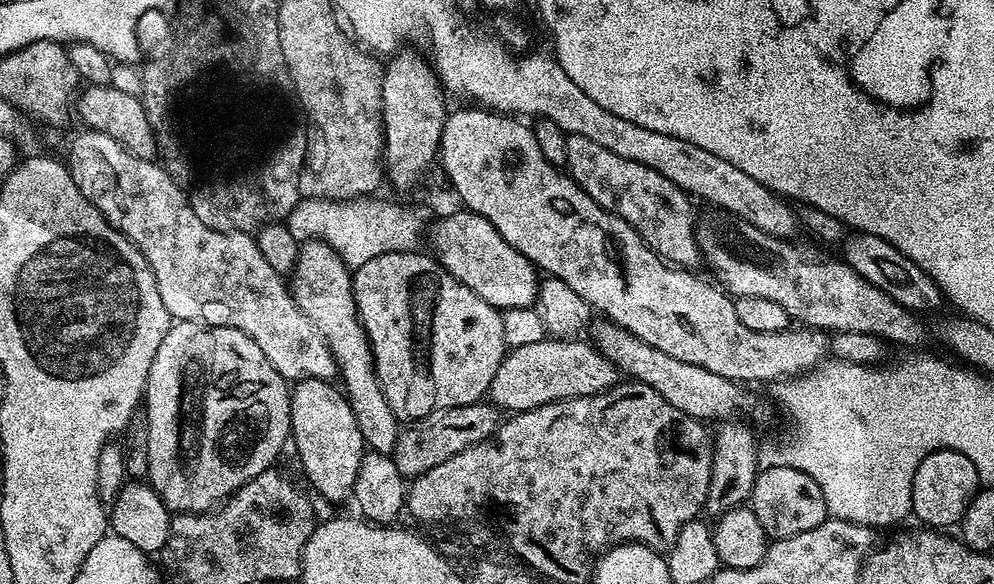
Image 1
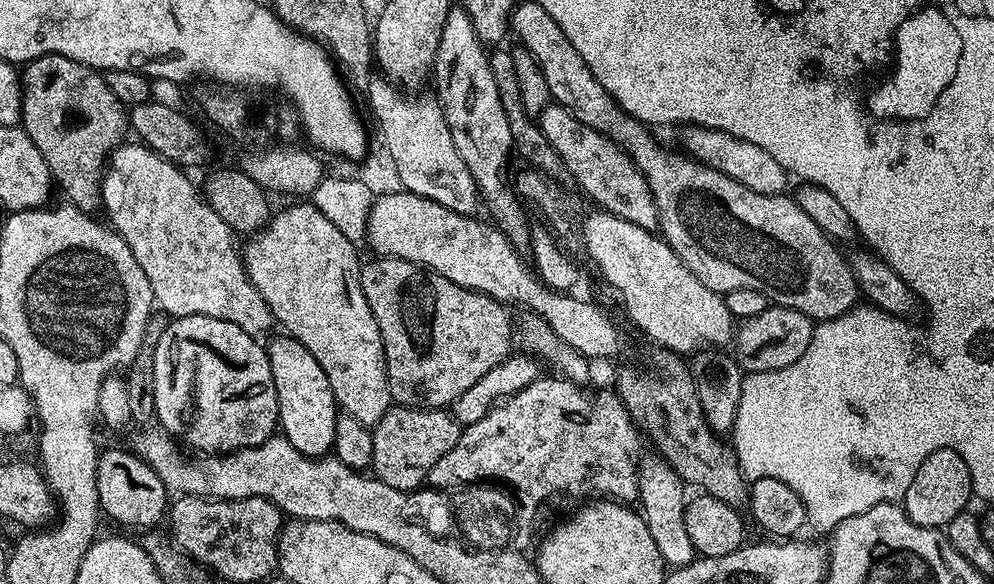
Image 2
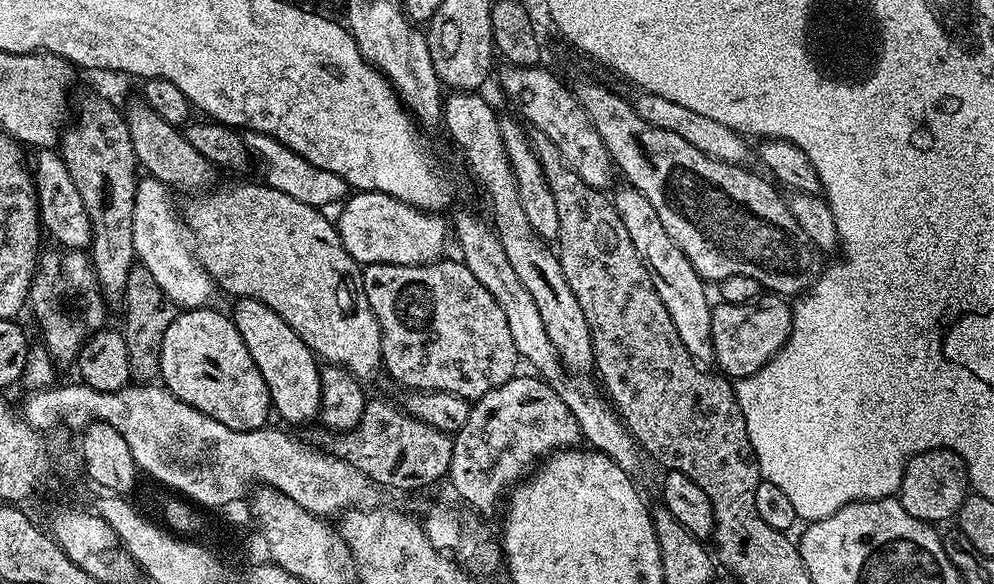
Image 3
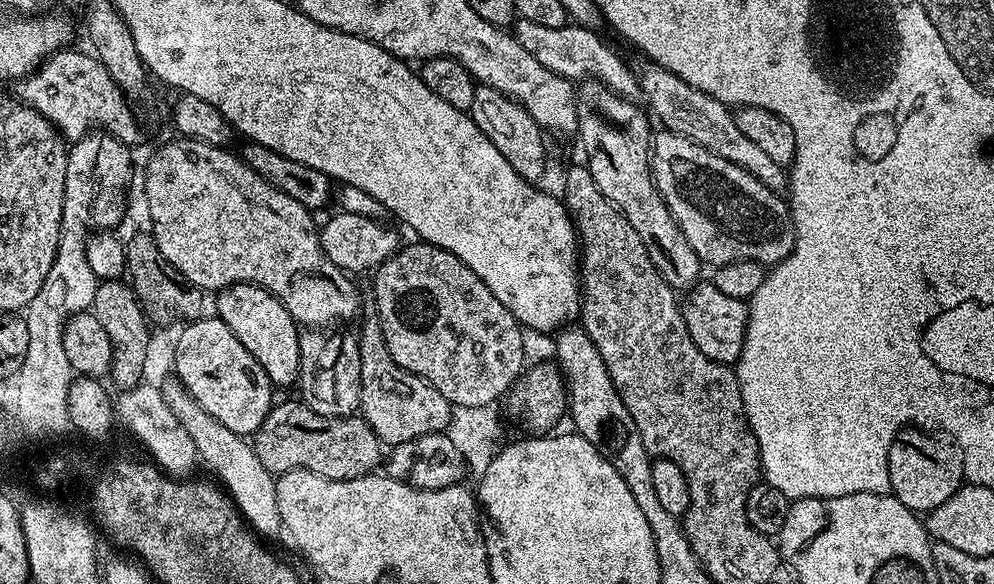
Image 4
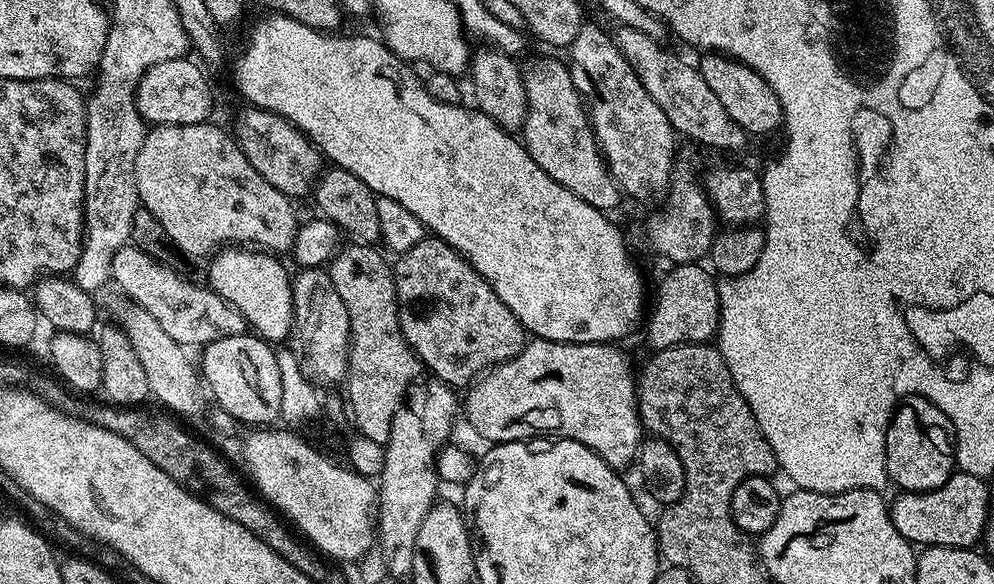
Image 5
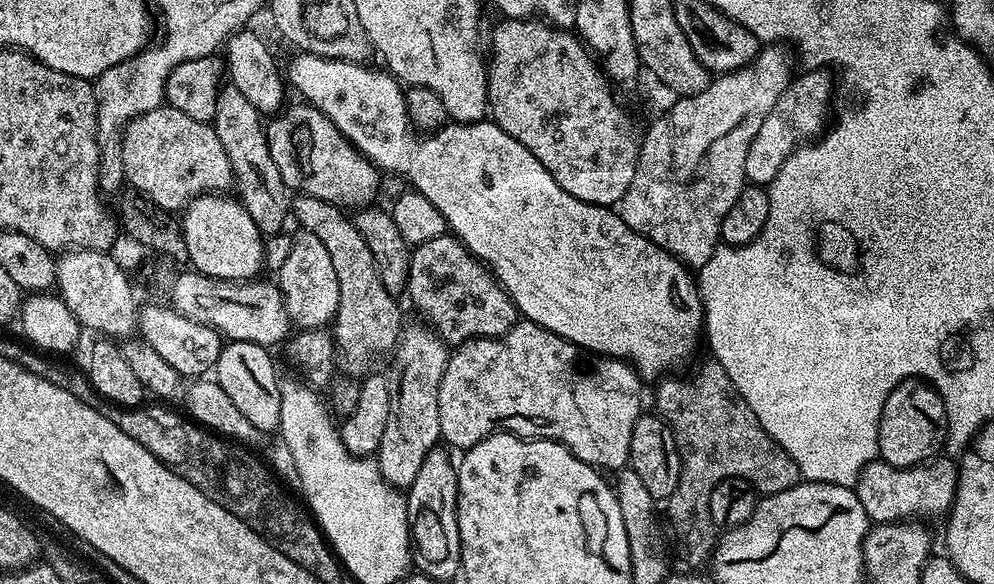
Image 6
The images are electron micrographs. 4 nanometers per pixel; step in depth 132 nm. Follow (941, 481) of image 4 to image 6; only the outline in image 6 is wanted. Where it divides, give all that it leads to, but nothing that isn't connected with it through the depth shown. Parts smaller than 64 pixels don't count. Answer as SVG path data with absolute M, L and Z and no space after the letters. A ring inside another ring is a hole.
M917 378L903 380L886 398L876 435L879 459L895 468L914 468L929 463L945 451L948 415L940 393L931 384Z

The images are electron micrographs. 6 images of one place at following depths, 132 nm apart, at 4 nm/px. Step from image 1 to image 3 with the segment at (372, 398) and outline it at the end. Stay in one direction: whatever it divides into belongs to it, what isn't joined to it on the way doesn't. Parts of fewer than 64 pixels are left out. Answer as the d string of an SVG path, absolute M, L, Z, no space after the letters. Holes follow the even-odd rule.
M259 182L259 184L228 184L225 188L220 187L213 187L207 194L197 195L193 199L196 201L189 206L188 212L186 208L186 223L191 239L194 241L195 254L210 274L213 285L219 291L221 288L222 291L229 292L232 298L254 298L258 302L270 306L270 310L274 310L274 314L281 316L300 335L302 342L306 342L306 346L312 351L313 356L328 364L336 364L339 368L345 368L361 382L368 382L368 379L376 371L379 373L382 368L380 327L376 321L374 310L364 293L364 277L361 265L357 264L354 258L350 258L346 246L342 246L337 225L326 219L321 209L312 208L304 202L298 202L296 198L290 197L282 190L272 188L271 185L265 182Z

